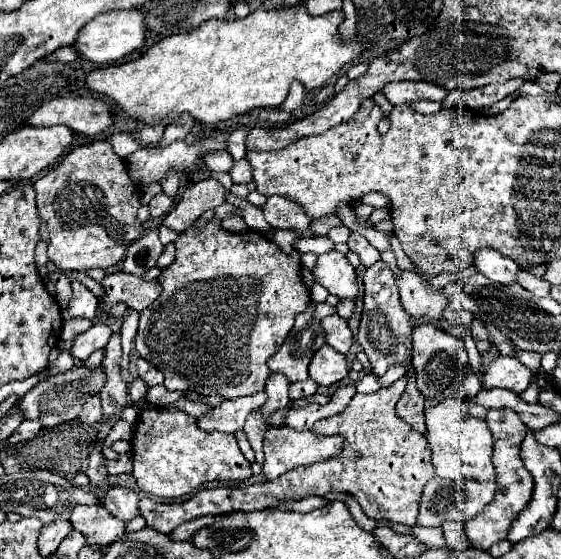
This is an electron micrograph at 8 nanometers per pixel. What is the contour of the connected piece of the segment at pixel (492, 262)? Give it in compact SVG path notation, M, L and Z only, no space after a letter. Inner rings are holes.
M479 248L477 254L473 254L473 266L479 274L501 284L515 284L519 272L519 266L511 258L505 258L491 248Z

